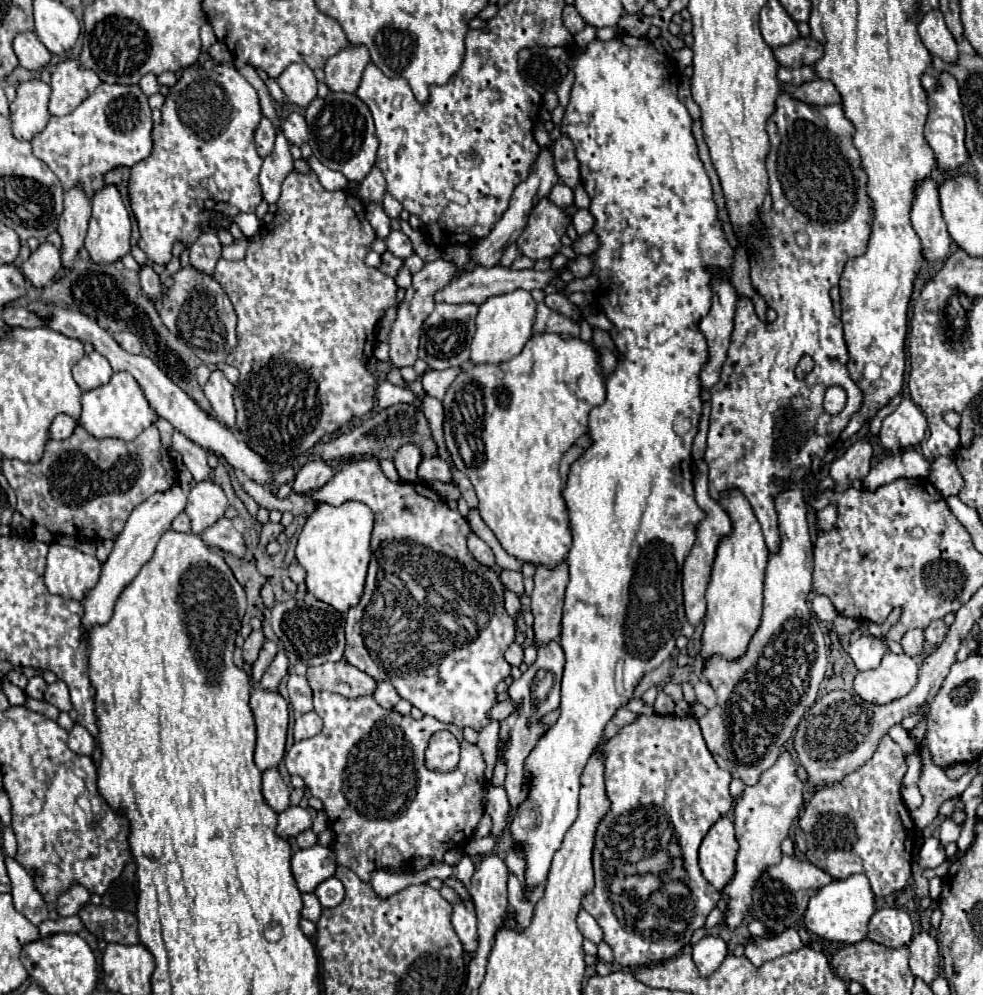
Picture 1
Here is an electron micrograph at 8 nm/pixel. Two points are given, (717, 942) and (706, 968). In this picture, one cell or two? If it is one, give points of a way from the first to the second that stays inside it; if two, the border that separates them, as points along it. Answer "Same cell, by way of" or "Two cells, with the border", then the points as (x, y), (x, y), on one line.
Same cell, by way of (714, 955)

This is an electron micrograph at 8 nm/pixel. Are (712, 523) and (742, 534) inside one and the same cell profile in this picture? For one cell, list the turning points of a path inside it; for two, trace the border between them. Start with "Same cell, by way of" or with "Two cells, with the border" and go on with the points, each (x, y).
Two cells, with the border (706, 606), (706, 591), (711, 579), (719, 542), (733, 533), (731, 517), (727, 510), (719, 504), (719, 501)

